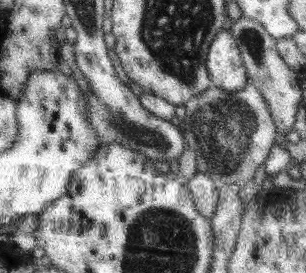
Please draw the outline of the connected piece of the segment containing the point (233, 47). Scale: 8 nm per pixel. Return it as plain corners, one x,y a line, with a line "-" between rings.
228,26
211,42
206,67
214,86
223,92
241,90
249,82
238,42

